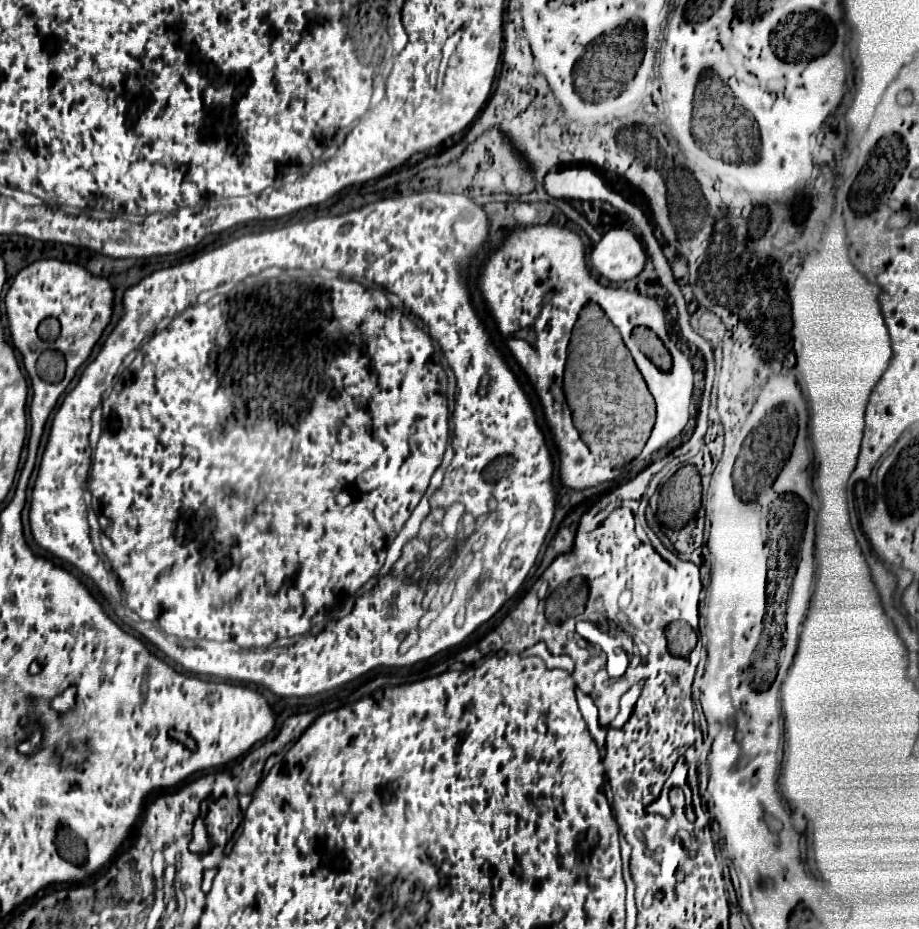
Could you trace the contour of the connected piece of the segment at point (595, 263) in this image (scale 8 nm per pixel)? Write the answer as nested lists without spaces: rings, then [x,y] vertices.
[[[623,226],[611,228],[589,253],[589,265],[607,281],[629,281],[637,277],[645,267],[645,249],[637,235]]]

